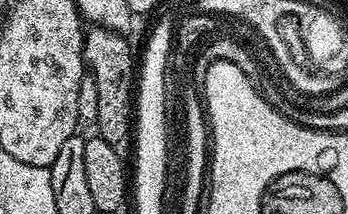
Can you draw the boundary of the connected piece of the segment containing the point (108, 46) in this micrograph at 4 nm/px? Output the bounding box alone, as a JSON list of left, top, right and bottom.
[85,25,135,144]

